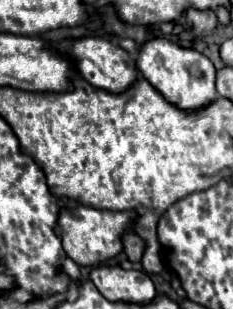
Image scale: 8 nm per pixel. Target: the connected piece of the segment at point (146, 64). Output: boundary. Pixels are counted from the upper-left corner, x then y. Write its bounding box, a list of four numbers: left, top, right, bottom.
[135,36,217,108]

